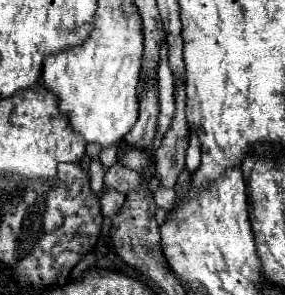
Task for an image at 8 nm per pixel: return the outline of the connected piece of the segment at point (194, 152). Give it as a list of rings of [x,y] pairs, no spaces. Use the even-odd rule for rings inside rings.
[[[191,134],[191,142],[189,142],[189,148],[187,148],[187,154],[185,154],[185,168],[189,172],[195,172],[201,164],[201,146],[199,146],[199,140],[195,134]]]

